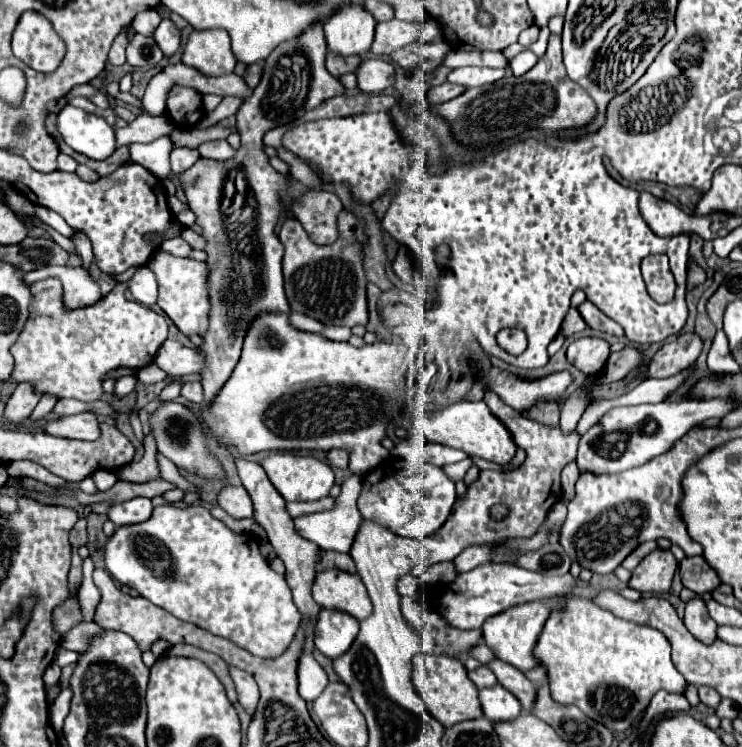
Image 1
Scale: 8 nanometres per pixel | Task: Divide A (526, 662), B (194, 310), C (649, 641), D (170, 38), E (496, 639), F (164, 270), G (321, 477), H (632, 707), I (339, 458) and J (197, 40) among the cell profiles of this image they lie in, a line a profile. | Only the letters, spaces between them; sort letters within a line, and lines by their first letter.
A E
B F
C H
D
G
I
J

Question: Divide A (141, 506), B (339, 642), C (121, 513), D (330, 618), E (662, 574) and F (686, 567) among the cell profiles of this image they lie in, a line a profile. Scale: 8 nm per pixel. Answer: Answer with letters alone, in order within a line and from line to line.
A C
B D
E
F

